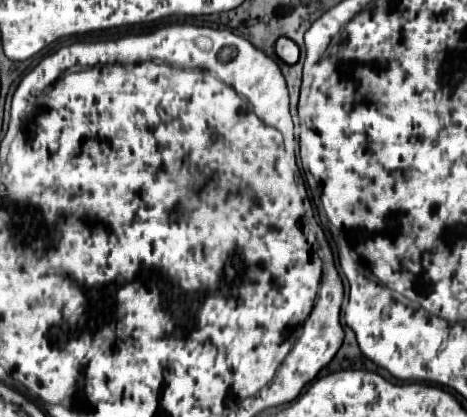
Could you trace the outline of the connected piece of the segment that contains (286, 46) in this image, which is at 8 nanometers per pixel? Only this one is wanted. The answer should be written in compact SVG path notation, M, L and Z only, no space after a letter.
M281 36L277 40L277 44L275 44L275 52L285 64L295 64L299 60L299 46L293 40L289 40L289 38Z

